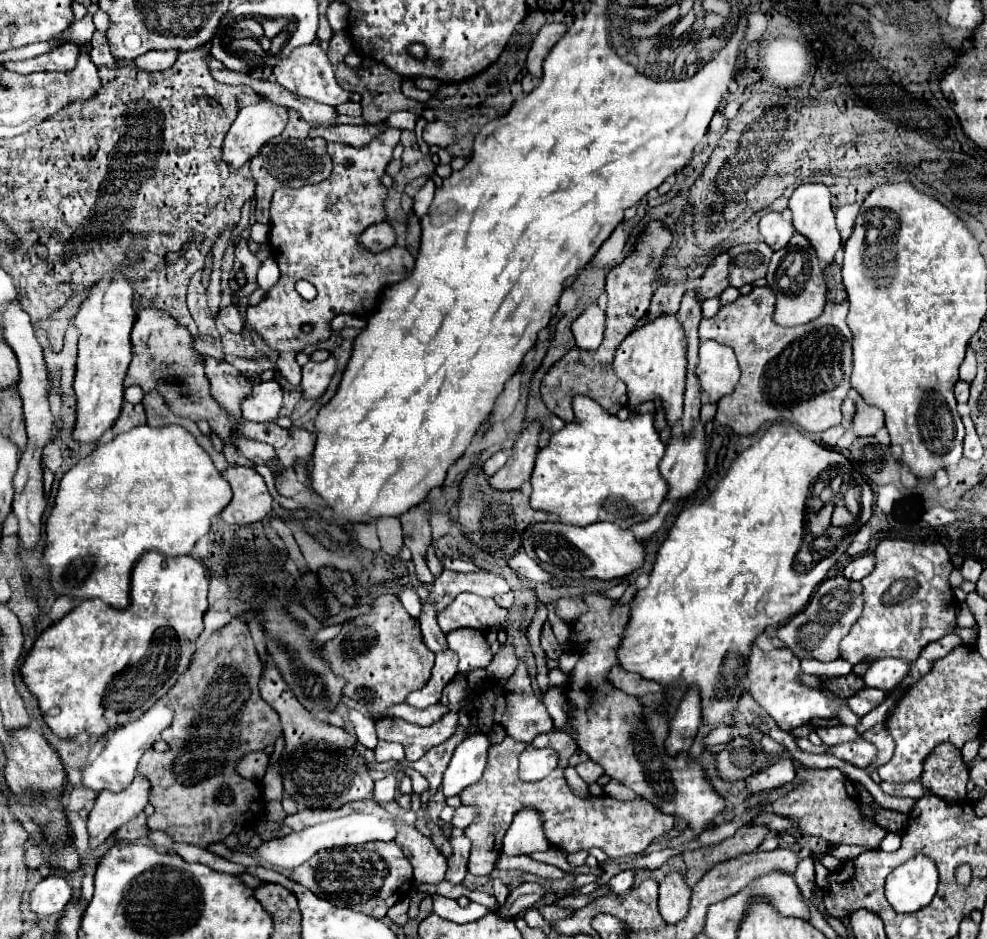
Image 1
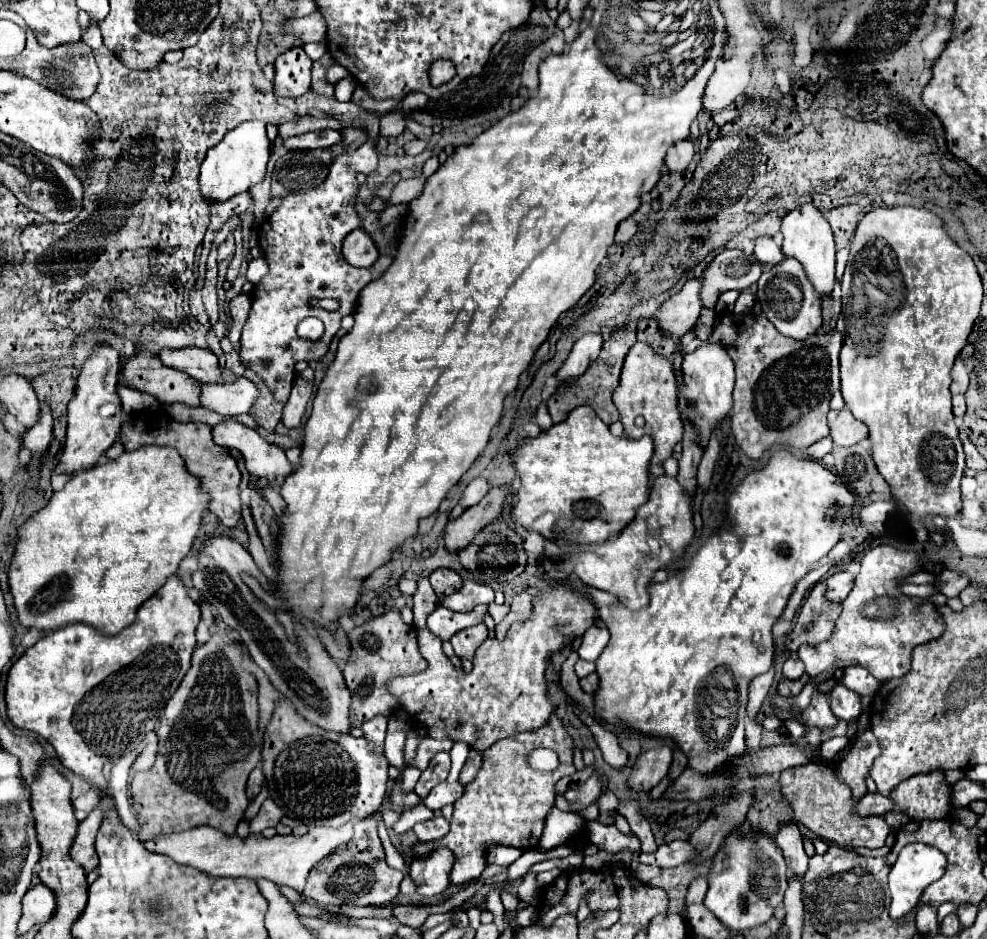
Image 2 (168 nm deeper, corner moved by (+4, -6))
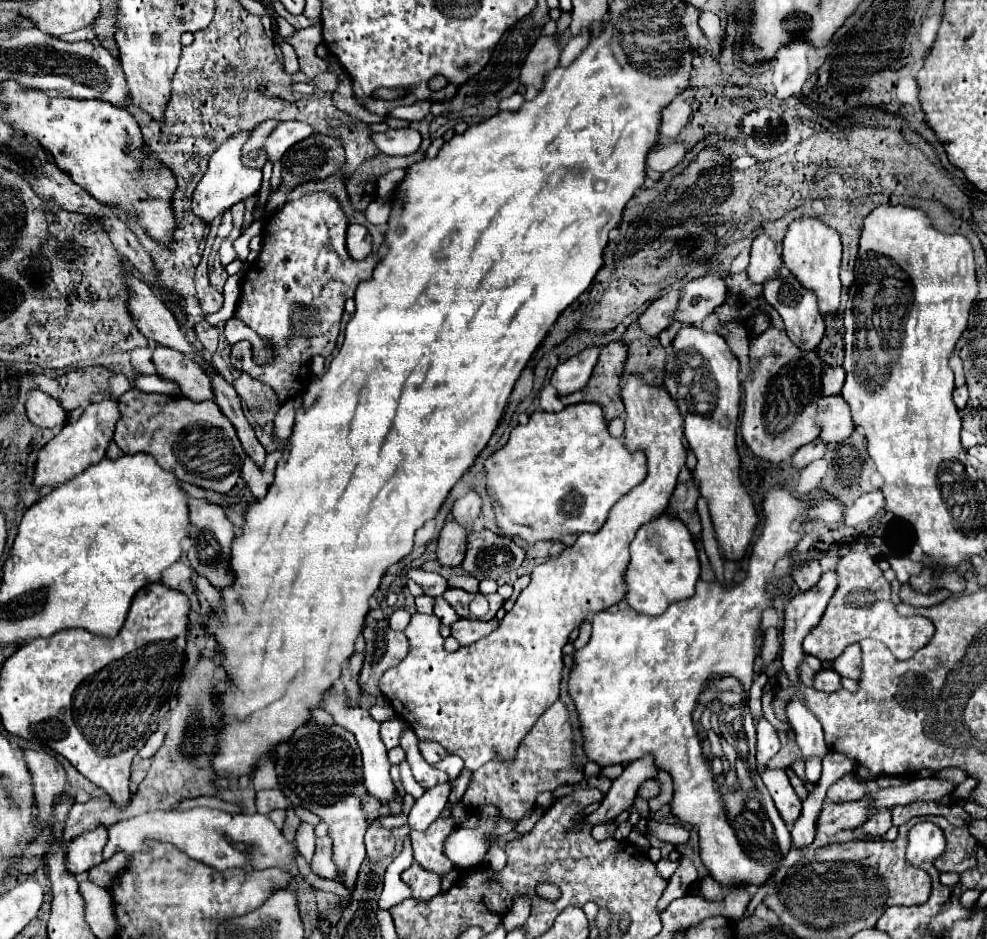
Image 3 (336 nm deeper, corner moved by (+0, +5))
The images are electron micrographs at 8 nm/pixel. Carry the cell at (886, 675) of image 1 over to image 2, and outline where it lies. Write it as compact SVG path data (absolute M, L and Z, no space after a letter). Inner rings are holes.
M855 665L855 667L845 667L843 669L843 677L841 677L841 683L855 691L857 695L865 697L865 695L875 695L875 691L879 689L879 681L861 665Z

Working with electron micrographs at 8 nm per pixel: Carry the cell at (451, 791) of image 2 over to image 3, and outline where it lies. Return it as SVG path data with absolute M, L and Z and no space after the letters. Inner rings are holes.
M443 782L425 790L425 794L419 800L415 800L409 812L409 826L415 830L427 830L427 826L433 820L437 820L441 810L447 806L449 792L451 792L451 782Z

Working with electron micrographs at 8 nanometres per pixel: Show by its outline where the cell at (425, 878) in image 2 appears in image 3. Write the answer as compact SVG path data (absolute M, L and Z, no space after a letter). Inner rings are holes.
M411 864L403 874L401 880L411 886L413 896L421 900L429 900L441 890L441 876L435 872L427 872L425 868L419 868L419 864Z

